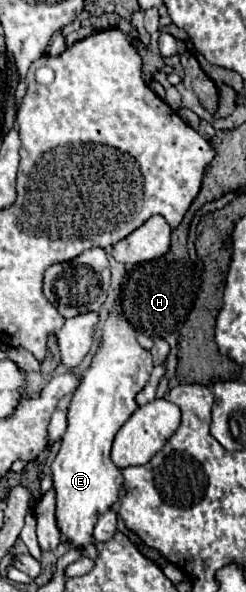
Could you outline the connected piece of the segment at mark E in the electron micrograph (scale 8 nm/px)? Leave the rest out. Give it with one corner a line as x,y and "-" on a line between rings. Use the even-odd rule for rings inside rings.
111,310
101,332
101,344
91,360
91,366
85,370
73,398
67,410
67,430
61,440
61,448
51,464
53,472
53,482
55,482
55,492
57,492
57,524
63,536
75,546
85,546
93,538
93,528
97,524
99,514
109,510
117,498
119,490
123,484
123,474
121,468
117,468
111,458
111,444
119,428
131,418
131,414
139,408
135,396
147,386
149,376
153,372
153,358
151,352
139,346
137,342
137,330
131,326
131,322
123,316
121,310

